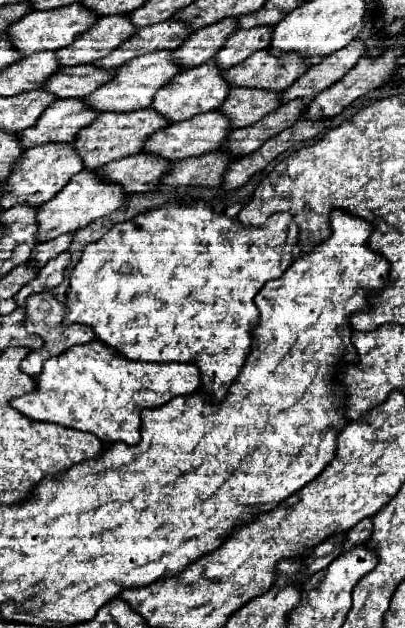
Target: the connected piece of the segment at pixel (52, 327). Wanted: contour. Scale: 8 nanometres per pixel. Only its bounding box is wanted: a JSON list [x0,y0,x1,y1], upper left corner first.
[21,292,95,376]

